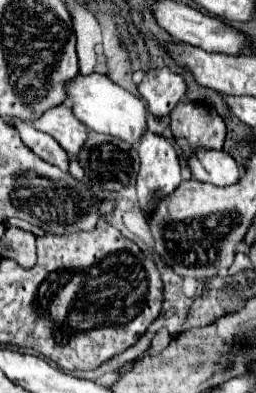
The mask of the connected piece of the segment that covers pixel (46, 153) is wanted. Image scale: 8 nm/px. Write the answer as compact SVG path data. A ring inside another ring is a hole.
M17 123L17 131L21 133L23 143L25 143L37 157L41 157L43 161L59 167L61 171L67 171L69 155L65 153L63 147L59 147L59 143L57 143L51 135L45 135L45 133L37 131L33 125L27 125L27 123Z

